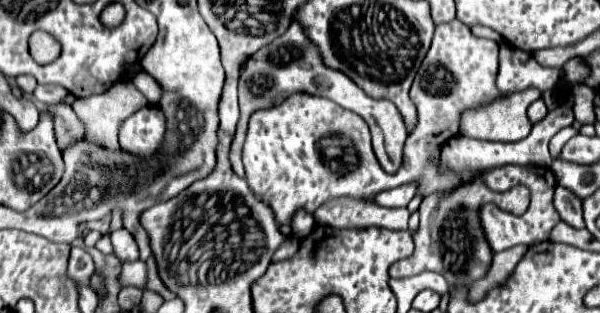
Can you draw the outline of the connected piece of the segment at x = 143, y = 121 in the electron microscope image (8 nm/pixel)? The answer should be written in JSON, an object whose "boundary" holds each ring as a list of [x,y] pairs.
{"boundary":[[[156,106],[132,114],[120,128],[120,146],[140,158],[152,156],[164,138],[164,114]]]}

